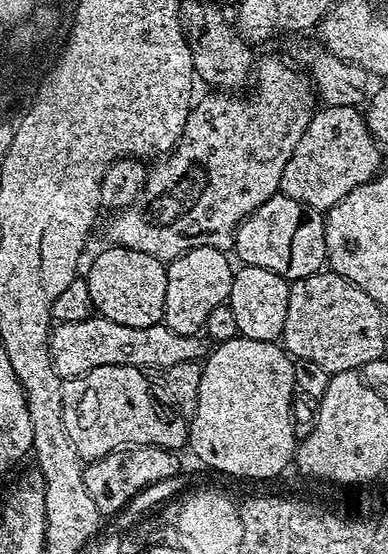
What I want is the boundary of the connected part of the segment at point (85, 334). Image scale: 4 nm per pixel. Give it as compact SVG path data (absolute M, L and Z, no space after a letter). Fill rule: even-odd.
M93 315L78 323L53 324L52 333L48 336L50 359L54 363L54 371L58 371L61 379L81 377L94 367L107 365L132 365L135 369L159 371L166 367L174 367L174 363L200 361L205 356L206 341L200 335L178 335L178 331L170 331L170 327L163 323L150 327L126 327L122 323L114 323L110 319Z

